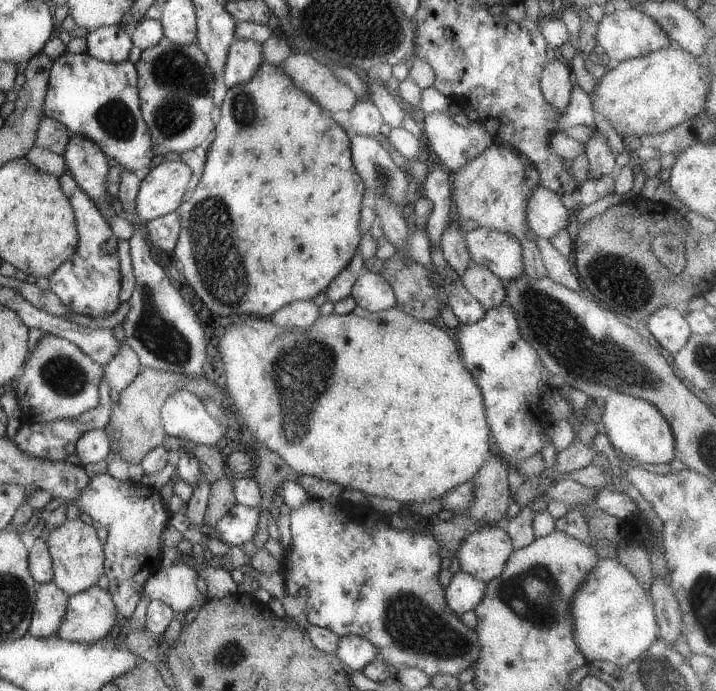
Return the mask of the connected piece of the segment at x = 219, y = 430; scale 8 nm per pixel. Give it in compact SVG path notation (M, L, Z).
M182 389L173 392L162 405L161 417L165 433L170 437L190 441L198 445L216 446L226 433L226 426L216 420L204 407L204 403L194 393Z

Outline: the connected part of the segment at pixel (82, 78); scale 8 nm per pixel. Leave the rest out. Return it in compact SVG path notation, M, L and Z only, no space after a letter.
M66 50L53 60L49 68L48 90L44 97L46 117L61 122L72 135L85 136L110 158L112 163L120 165L126 171L145 175L152 166L153 140L143 119L138 90L139 74L136 65L126 59L123 63L112 64L91 57L88 53L73 54Z

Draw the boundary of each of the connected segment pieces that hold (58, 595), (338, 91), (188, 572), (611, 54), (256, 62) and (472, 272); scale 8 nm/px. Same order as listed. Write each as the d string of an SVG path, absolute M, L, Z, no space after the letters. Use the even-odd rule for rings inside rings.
M53 580L38 585L36 594L27 633L35 637L54 636L67 611L69 596L62 592Z
M292 53L283 63L284 72L291 81L315 103L318 103L324 112L334 114L338 111L350 110L360 100L348 85L334 77L329 65L323 65L310 55Z
M178 561L168 568L161 566L143 584L142 599L161 600L178 612L198 612L207 597L196 587L198 571L194 566Z
M630 7L626 10L616 10L605 14L597 24L597 50L604 53L612 64L628 59L646 56L648 53L667 49L672 46L668 33L651 16L640 9Z
M235 38L224 67L225 85L229 88L247 83L264 61L259 42Z
M472 261L460 277L466 290L487 310L496 308L506 301L507 290L502 280L484 265Z

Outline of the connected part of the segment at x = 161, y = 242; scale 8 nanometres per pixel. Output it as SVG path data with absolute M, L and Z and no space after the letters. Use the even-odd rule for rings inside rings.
M172 211L164 216L146 222L148 238L150 242L158 247L166 257L172 254L178 240L181 224L178 211Z

